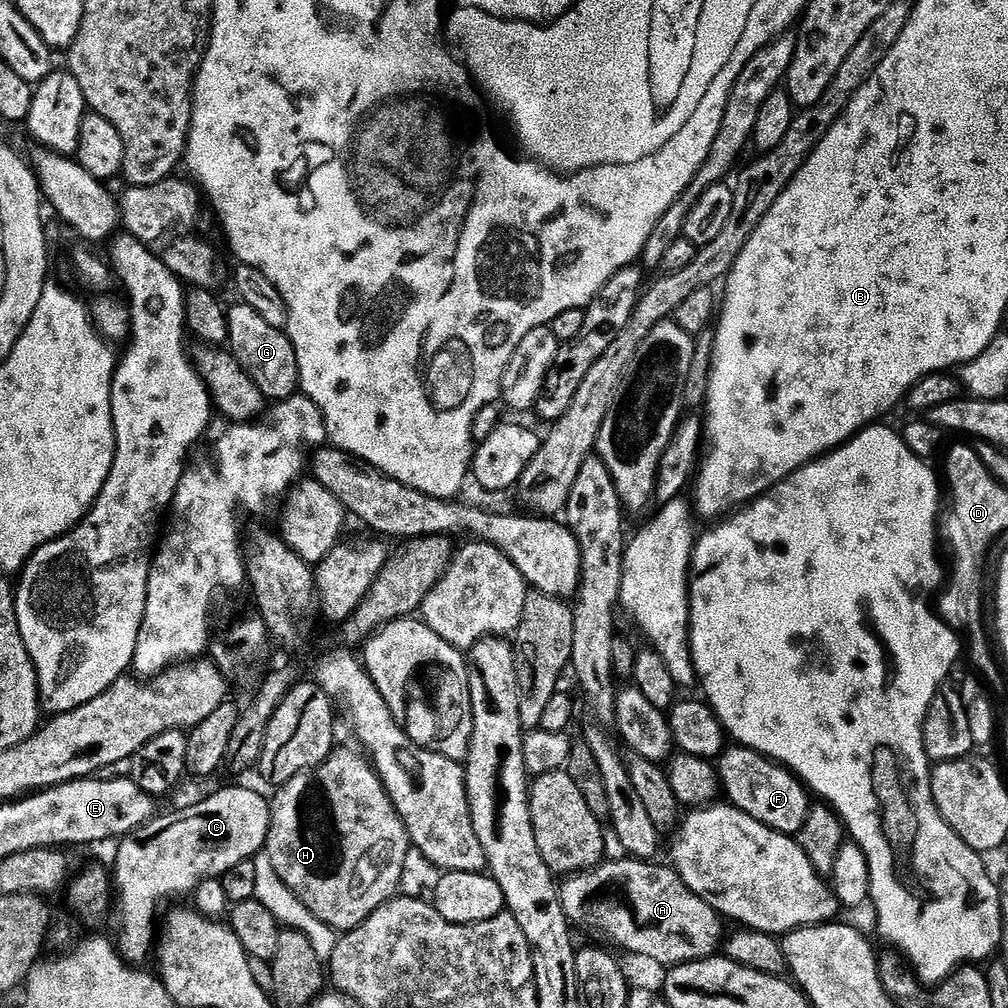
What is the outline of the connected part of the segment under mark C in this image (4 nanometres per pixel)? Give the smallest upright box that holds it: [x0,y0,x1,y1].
[114,788,270,966]

